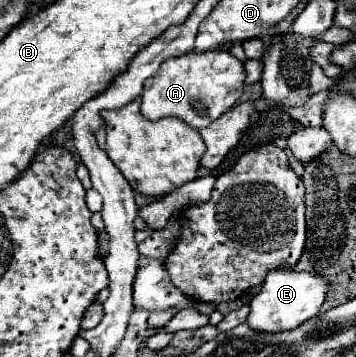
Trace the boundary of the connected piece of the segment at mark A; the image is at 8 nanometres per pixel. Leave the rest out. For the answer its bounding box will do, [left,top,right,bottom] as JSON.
[141,50,243,130]

